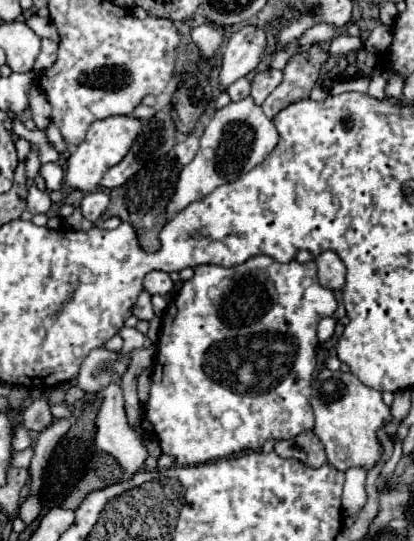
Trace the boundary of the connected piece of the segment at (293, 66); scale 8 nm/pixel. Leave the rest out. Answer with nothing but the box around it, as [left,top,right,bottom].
[262,46,328,118]

